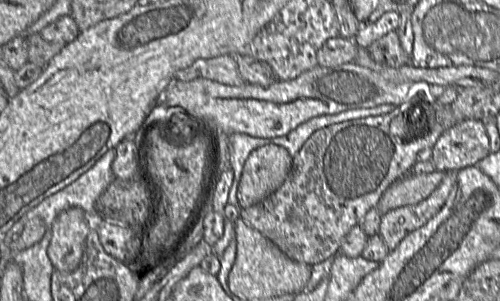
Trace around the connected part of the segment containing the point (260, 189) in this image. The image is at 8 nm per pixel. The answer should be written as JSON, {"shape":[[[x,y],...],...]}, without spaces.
{"shape":[[[272,143],[251,151],[237,189],[241,208],[248,208],[276,191],[288,176],[292,160],[286,148]]]}

